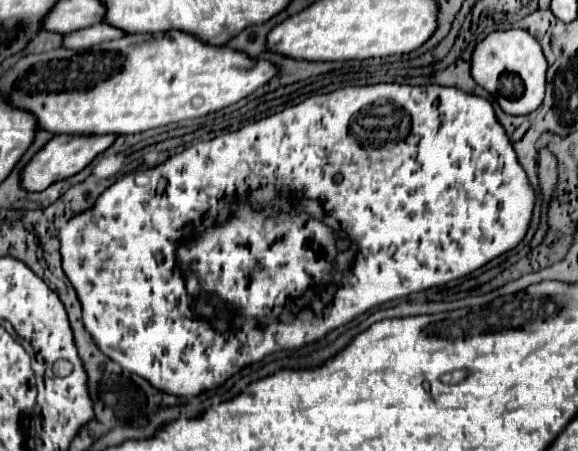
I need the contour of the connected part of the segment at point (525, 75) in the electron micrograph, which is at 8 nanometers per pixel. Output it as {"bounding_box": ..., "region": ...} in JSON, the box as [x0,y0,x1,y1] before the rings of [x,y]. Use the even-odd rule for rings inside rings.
{"bounding_box":[472,29,548,115],"region":[[[522,29],[494,31],[476,45],[472,55],[472,77],[482,85],[510,115],[528,115],[542,105],[546,93],[548,63],[540,43]]]}

